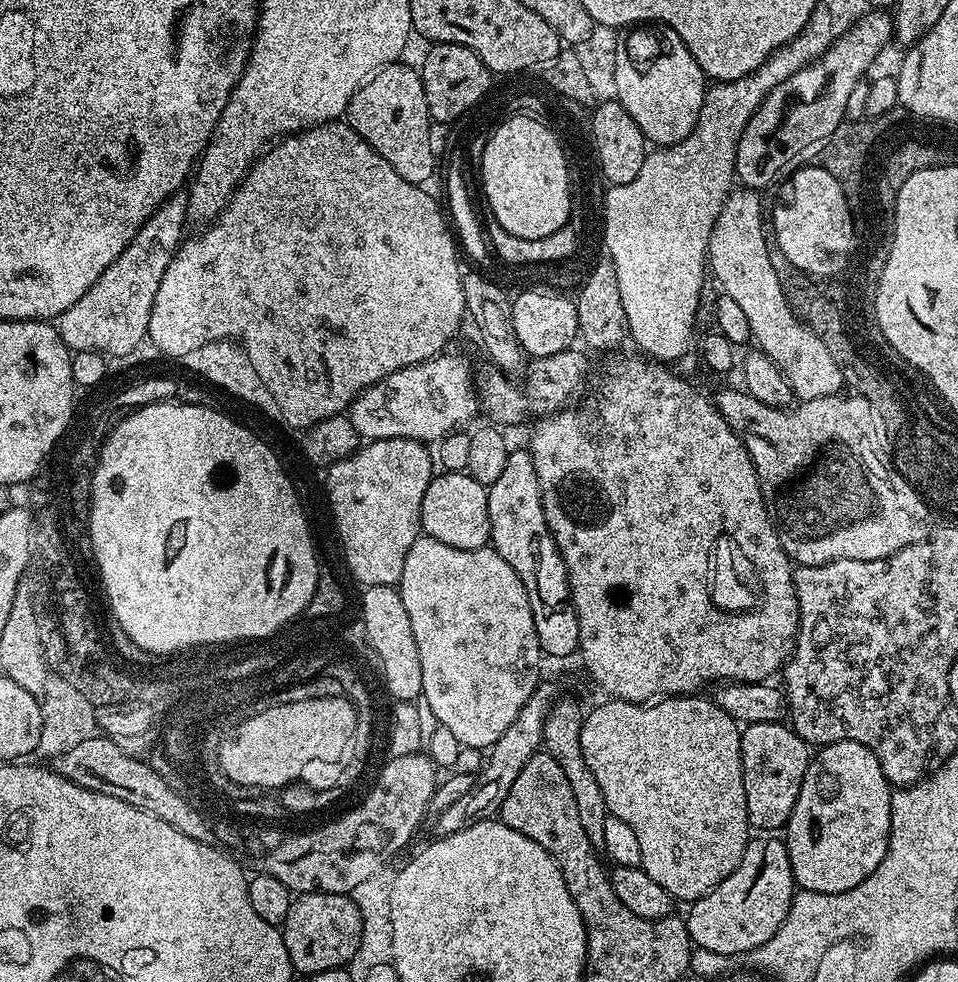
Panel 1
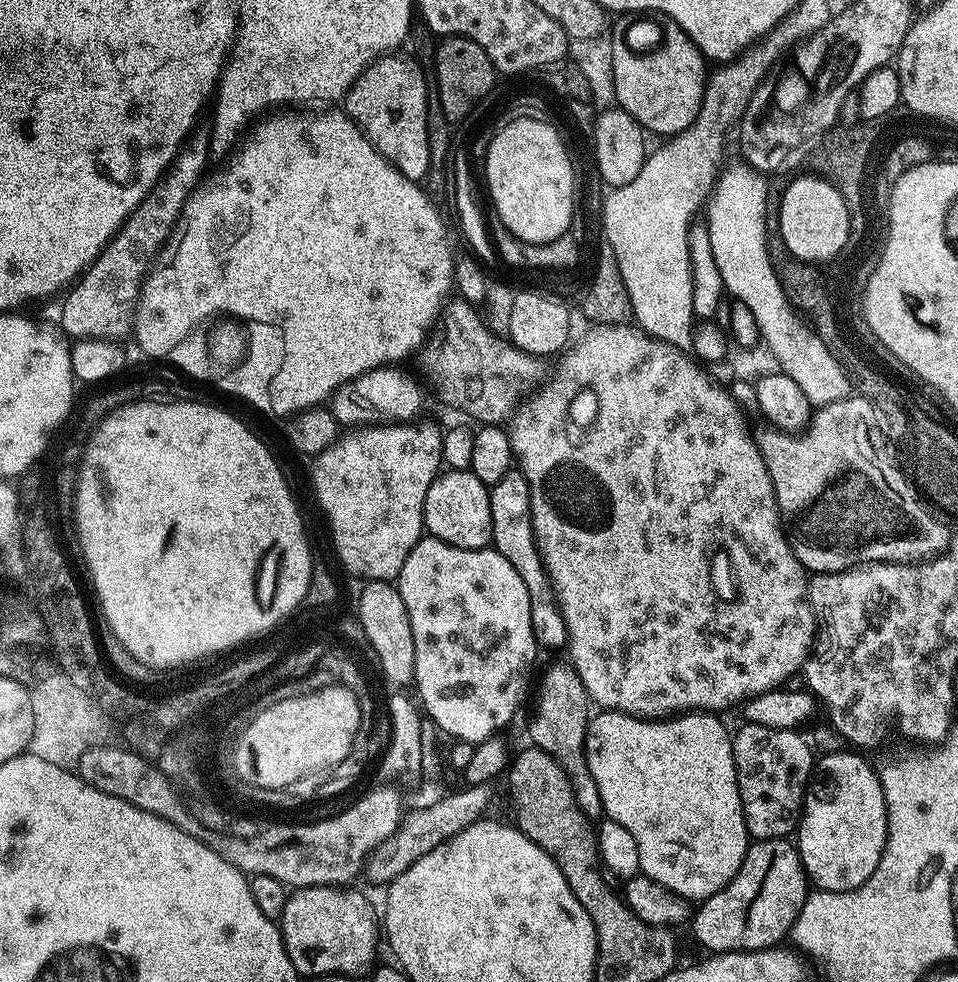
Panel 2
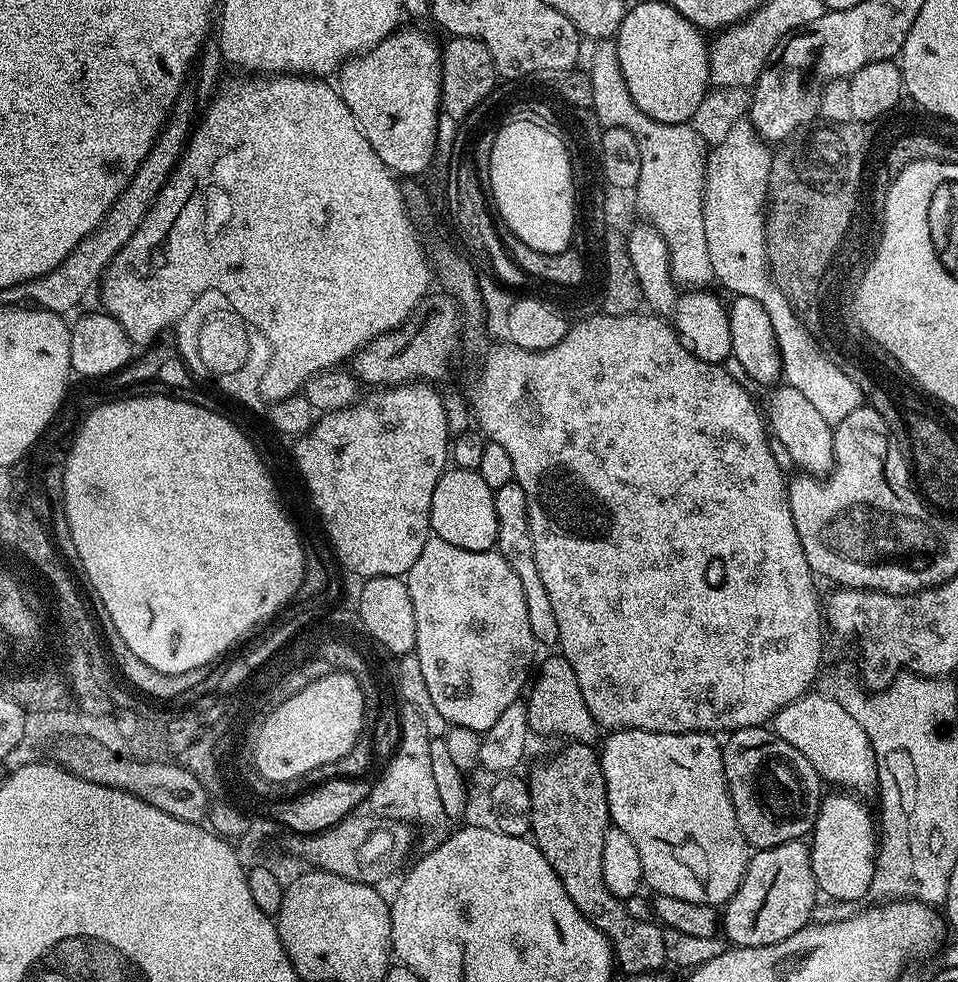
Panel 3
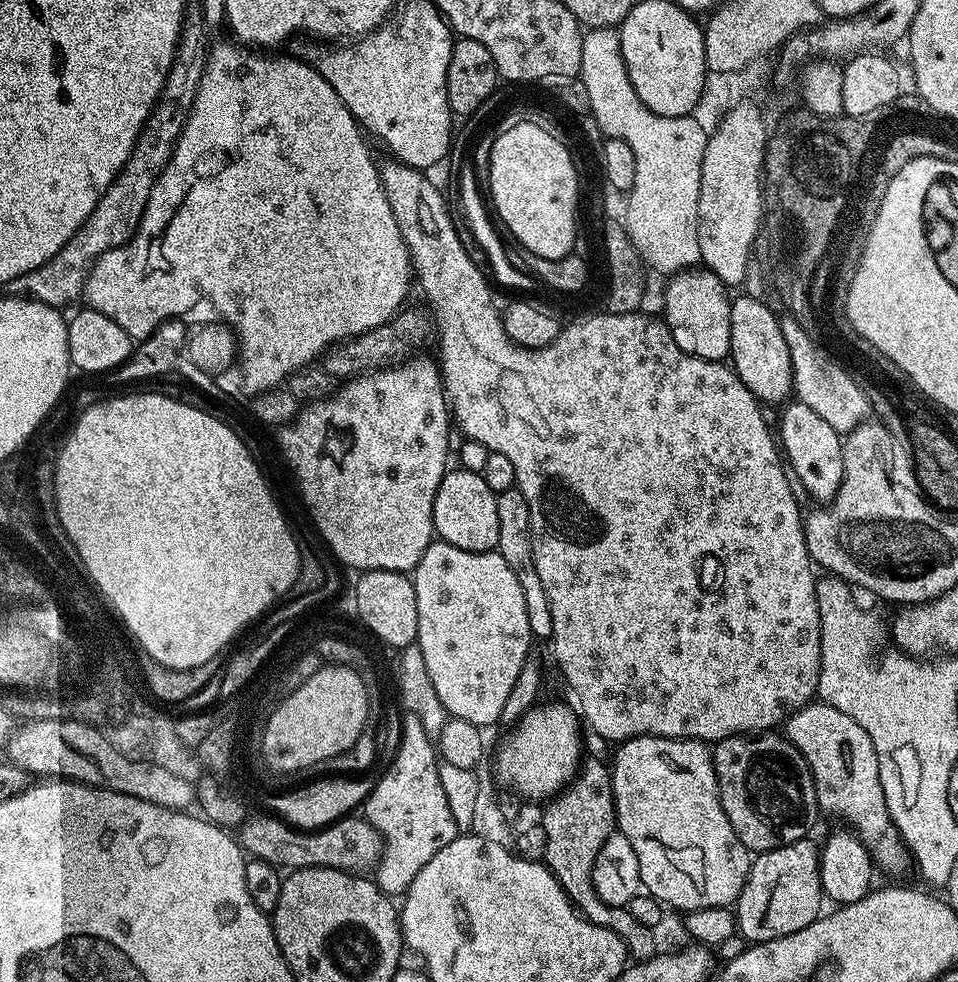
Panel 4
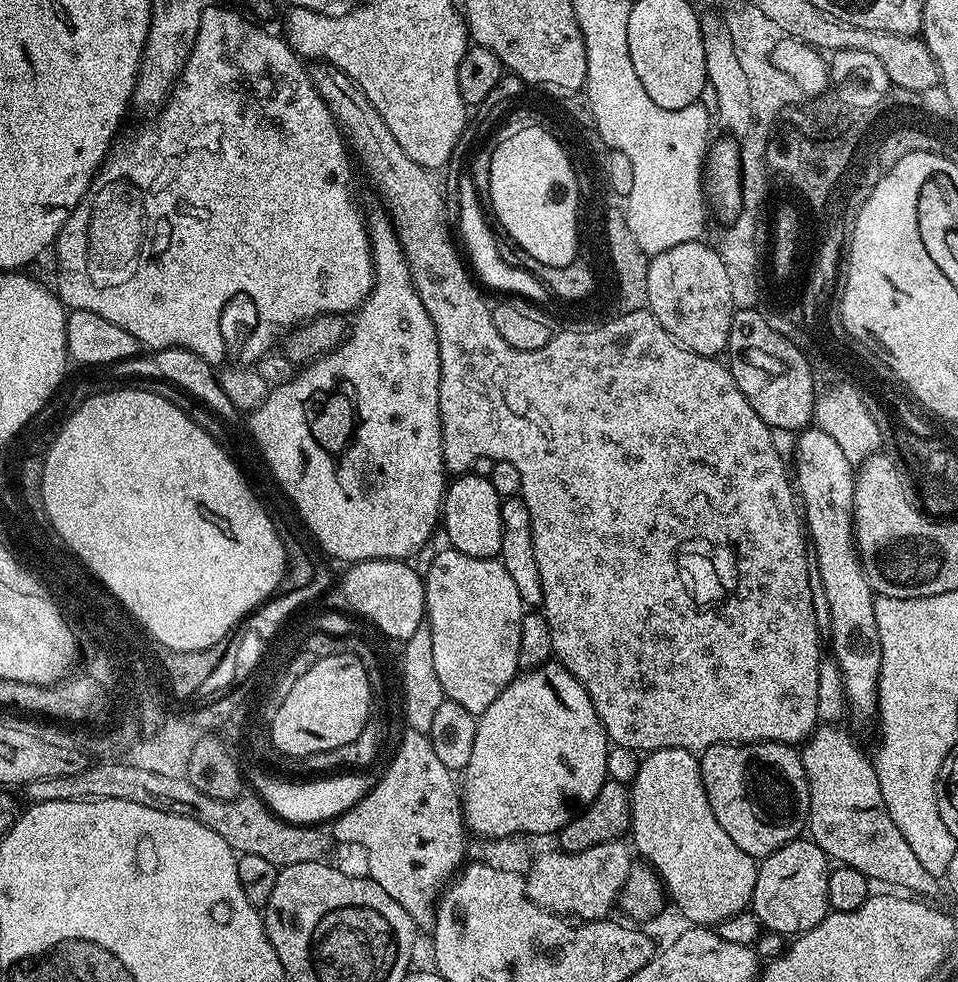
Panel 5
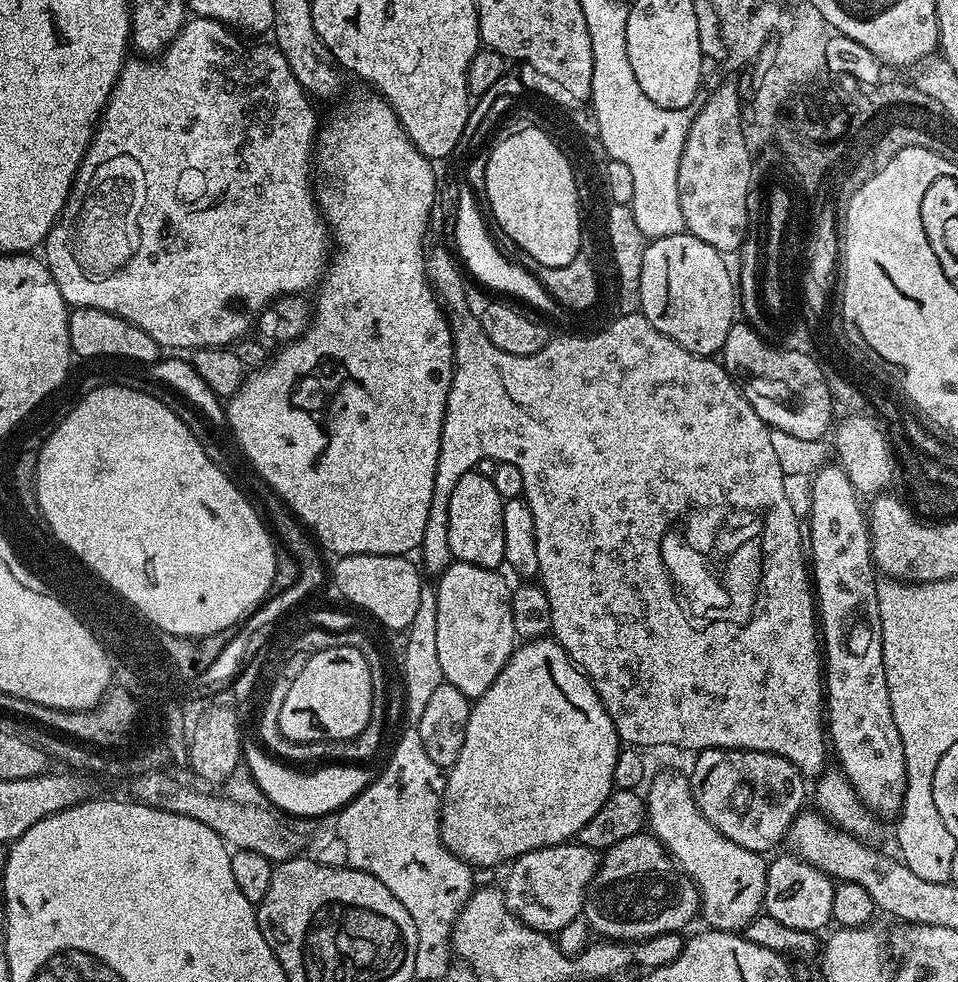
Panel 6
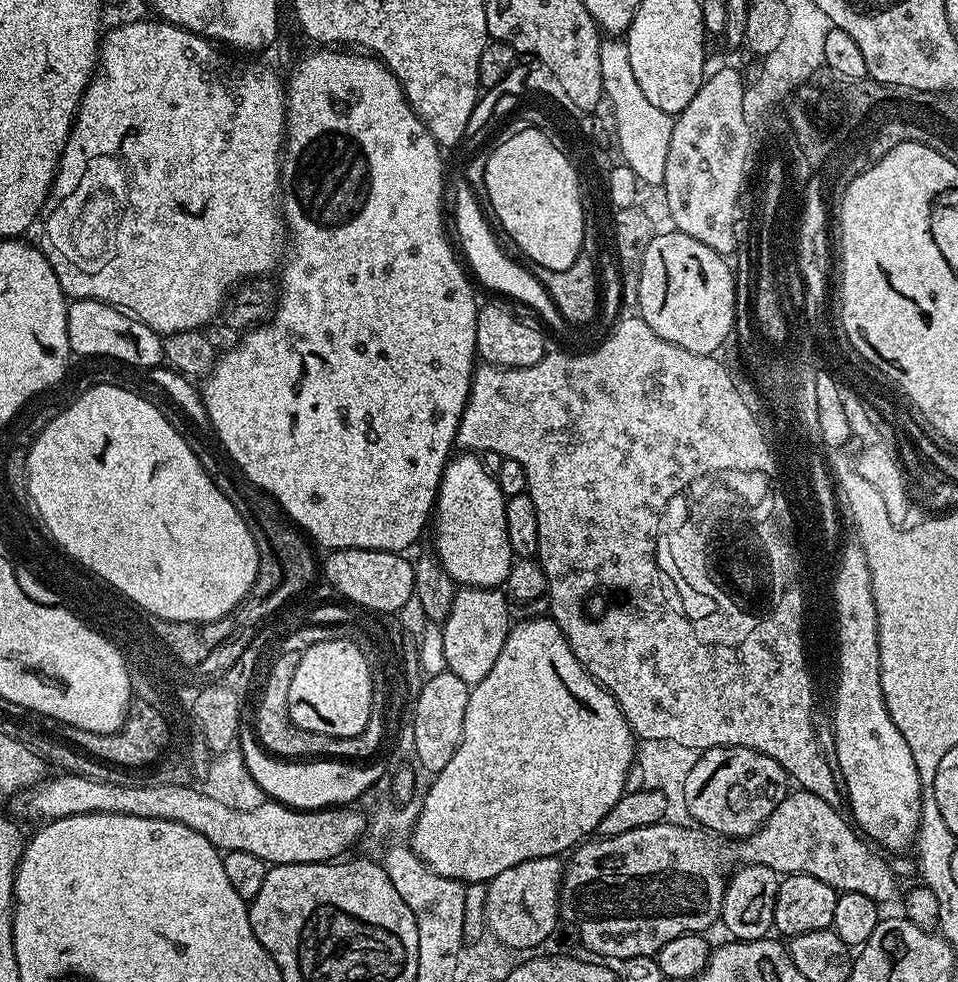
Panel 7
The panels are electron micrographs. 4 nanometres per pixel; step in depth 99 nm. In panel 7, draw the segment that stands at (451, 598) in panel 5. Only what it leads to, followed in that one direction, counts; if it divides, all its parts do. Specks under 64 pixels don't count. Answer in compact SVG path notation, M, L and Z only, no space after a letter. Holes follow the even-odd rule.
M461 587L454 598L454 606L450 606L450 614L442 622L447 671L470 686L482 682L482 678L490 674L498 654L502 654L510 627L508 611L508 598L500 588Z

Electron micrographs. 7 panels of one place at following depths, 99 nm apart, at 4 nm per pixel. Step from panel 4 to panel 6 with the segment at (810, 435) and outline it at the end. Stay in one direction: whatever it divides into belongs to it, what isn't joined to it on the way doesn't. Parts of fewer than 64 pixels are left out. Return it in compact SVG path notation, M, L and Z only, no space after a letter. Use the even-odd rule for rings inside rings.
M825 466L815 473L812 480L812 548L810 544L810 576L814 581L814 599L818 609L818 628L822 633L822 684L826 689L826 732L830 737L830 748L840 759L838 768L861 801L880 818L895 817L900 810L900 802L904 798L904 783L906 782L906 762L902 750L902 738L898 734L898 726L894 726L892 707L890 706L890 690L886 686L886 670L884 669L884 647L882 646L882 618L878 610L878 572L872 562L872 539L868 533L868 517L865 509L860 509L861 497L858 495L850 478L838 466Z

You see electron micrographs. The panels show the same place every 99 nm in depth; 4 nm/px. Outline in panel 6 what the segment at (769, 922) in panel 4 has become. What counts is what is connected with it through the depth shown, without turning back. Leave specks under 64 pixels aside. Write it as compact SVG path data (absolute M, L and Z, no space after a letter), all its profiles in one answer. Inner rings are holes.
M783 855L769 863L763 911L768 913L770 918L776 918L783 926L798 931L819 933L819 928L833 923L836 884L832 877L812 866L810 862L800 859L799 856Z

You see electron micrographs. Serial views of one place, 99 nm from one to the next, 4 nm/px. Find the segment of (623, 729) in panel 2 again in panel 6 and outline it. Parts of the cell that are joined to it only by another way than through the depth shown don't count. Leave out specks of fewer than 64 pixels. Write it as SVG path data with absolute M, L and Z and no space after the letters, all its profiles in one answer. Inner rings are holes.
M660 772L647 785L646 807L648 809L647 827L651 835L659 840L660 845L667 850L669 856L676 861L676 867L685 872L696 884L700 892L702 920L709 929L718 932L735 932L743 930L751 920L762 912L764 895L766 894L766 874L769 861L759 852L751 852L738 842L730 842L698 810L694 802L692 786L687 775L679 776L676 772Z

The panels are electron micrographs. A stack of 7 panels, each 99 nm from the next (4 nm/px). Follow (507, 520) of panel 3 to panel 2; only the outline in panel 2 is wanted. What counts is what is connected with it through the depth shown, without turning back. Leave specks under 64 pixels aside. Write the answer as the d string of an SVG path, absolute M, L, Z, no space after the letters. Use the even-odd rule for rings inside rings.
M513 470L502 478L502 482L491 485L490 518L492 519L492 542L495 548L514 570L518 570L518 578L526 586L526 594L530 594L530 622L534 626L534 638L541 649L563 649L568 642L566 622L556 604L556 596L552 593L552 583L544 569L540 552L536 549L536 535L532 529L532 507L530 506L530 486L519 470Z

